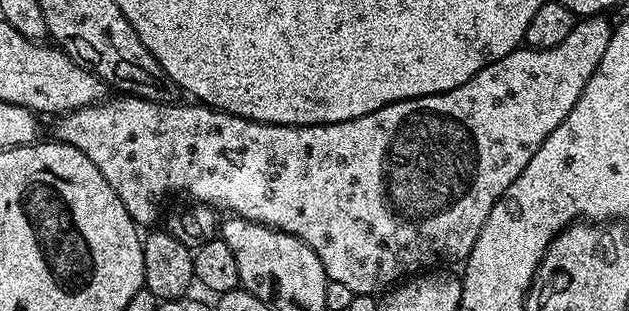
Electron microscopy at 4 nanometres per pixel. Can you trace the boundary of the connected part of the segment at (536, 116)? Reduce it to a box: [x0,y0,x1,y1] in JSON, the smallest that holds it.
[55,16,613,295]

